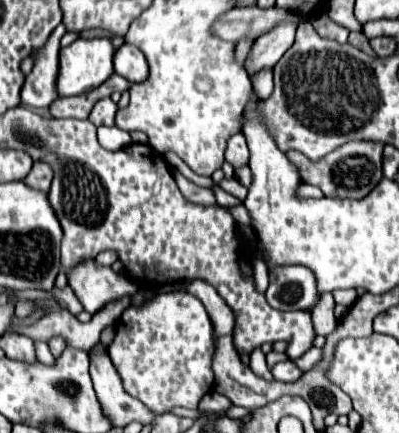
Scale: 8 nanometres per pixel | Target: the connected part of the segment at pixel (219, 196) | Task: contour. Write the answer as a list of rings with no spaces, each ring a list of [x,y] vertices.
[[[214,185],[212,189],[214,189],[214,193],[216,193],[216,201],[218,201],[222,207],[234,207],[234,205],[242,203],[242,201],[240,201],[240,199],[236,199],[234,195],[230,195],[230,193],[222,191],[218,185]]]

